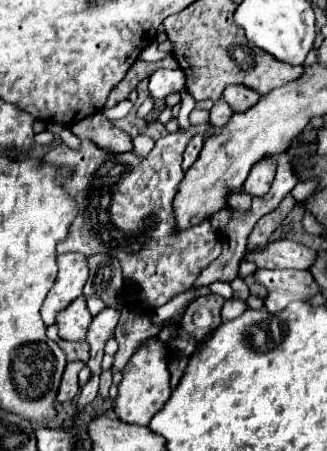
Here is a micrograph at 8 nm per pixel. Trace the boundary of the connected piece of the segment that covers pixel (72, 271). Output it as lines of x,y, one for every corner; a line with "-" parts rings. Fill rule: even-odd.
80,253
58,255
58,267
58,277
42,305
42,321
46,327
54,325
56,315
82,295
84,283
88,279
88,263

